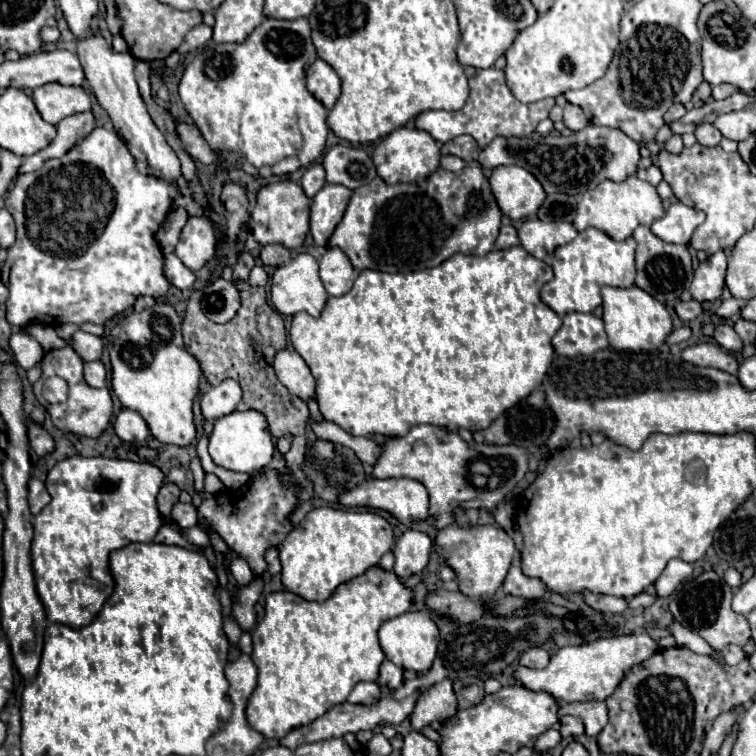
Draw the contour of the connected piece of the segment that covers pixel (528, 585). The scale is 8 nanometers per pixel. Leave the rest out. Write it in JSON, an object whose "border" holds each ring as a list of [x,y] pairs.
{"border":[[[518,558],[512,562],[512,566],[510,566],[500,590],[504,594],[520,596],[520,598],[542,598],[546,594],[546,588],[544,588],[544,584],[540,580],[528,578],[528,576],[522,574]]]}

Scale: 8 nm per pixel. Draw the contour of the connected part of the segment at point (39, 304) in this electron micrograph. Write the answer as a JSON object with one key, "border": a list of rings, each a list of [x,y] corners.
{"border":[[[94,128],[80,144],[76,144],[72,150],[68,150],[60,160],[52,158],[46,160],[44,166],[38,172],[32,174],[20,174],[12,186],[12,190],[6,196],[6,210],[14,216],[16,220],[16,228],[18,228],[18,236],[12,248],[8,248],[8,282],[6,288],[10,290],[10,296],[6,300],[6,318],[12,326],[26,326],[26,324],[48,324],[52,328],[72,322],[72,324],[106,324],[110,318],[114,318],[116,314],[124,312],[126,308],[130,308],[138,296],[162,296],[168,292],[170,284],[162,274],[162,264],[164,264],[164,256],[154,240],[154,232],[156,228],[164,222],[164,216],[168,214],[172,202],[176,198],[176,188],[174,184],[160,180],[160,178],[152,178],[152,176],[142,176],[132,160],[132,154],[128,152],[126,144],[118,138],[118,134],[114,130],[106,130],[106,128]]]}

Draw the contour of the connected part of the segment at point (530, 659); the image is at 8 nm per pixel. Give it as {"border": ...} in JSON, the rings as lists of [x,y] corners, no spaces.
{"border":[[[530,648],[522,654],[520,658],[520,664],[522,666],[528,666],[528,668],[544,668],[550,660],[550,654],[544,650],[544,648]]]}

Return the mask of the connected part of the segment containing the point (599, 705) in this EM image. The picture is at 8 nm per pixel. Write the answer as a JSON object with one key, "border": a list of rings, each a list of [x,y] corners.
{"border":[[[574,702],[574,704],[560,704],[560,714],[572,714],[584,722],[586,736],[596,738],[604,724],[608,722],[608,708],[604,702]]]}

